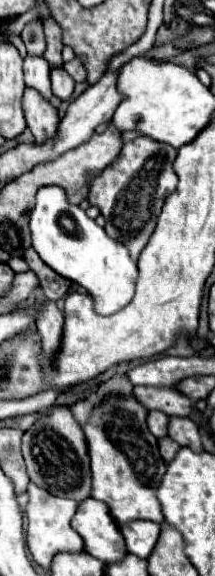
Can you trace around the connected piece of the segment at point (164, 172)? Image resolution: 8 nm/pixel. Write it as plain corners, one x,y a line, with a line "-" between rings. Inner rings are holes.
141,136
127,142
115,164
109,164
101,172
101,176
91,182
89,202
97,206
101,214
107,218
105,232
113,240
125,244
133,260
139,258
149,236
153,234
165,198
177,188
177,176
173,172
175,156
177,150
169,144

